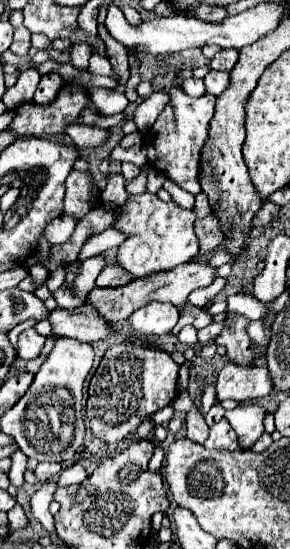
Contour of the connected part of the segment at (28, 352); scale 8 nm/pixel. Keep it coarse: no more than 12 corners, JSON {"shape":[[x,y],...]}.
{"shape":[[35,329],[19,335],[21,359],[35,359],[47,337]]}

